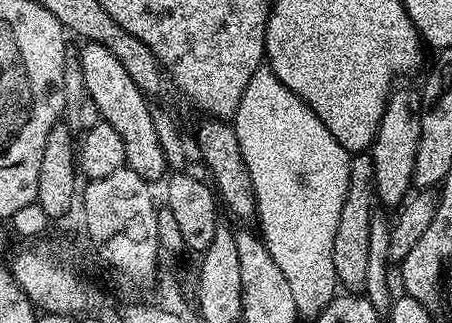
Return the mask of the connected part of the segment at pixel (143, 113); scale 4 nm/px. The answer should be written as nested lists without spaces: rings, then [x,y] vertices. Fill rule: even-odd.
[[[91,43],[83,46],[85,49],[78,56],[78,62],[82,71],[82,79],[85,80],[87,100],[92,101],[100,112],[103,124],[114,127],[118,135],[122,135],[122,143],[126,147],[125,166],[132,169],[143,181],[155,183],[160,176],[165,176],[168,169],[167,161],[163,157],[161,144],[158,143],[158,134],[154,129],[151,118],[153,106],[148,103],[149,98],[130,79],[130,71],[118,63],[114,55],[104,45]]]

